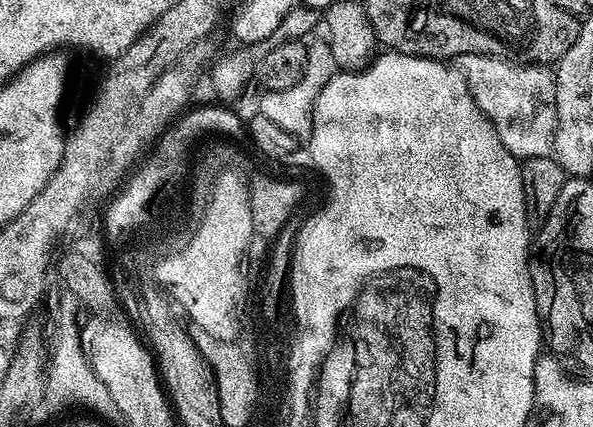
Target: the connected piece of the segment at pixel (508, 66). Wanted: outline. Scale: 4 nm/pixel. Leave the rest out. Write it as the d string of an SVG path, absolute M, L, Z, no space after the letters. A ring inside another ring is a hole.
M459 53L453 58L453 68L464 75L468 83L468 91L472 99L476 99L476 107L484 111L486 118L494 124L496 135L512 156L525 159L527 157L549 157L554 148L554 130L558 128L558 112L556 111L556 87L554 73L545 65L519 65L507 61L505 57L489 57L479 53Z

